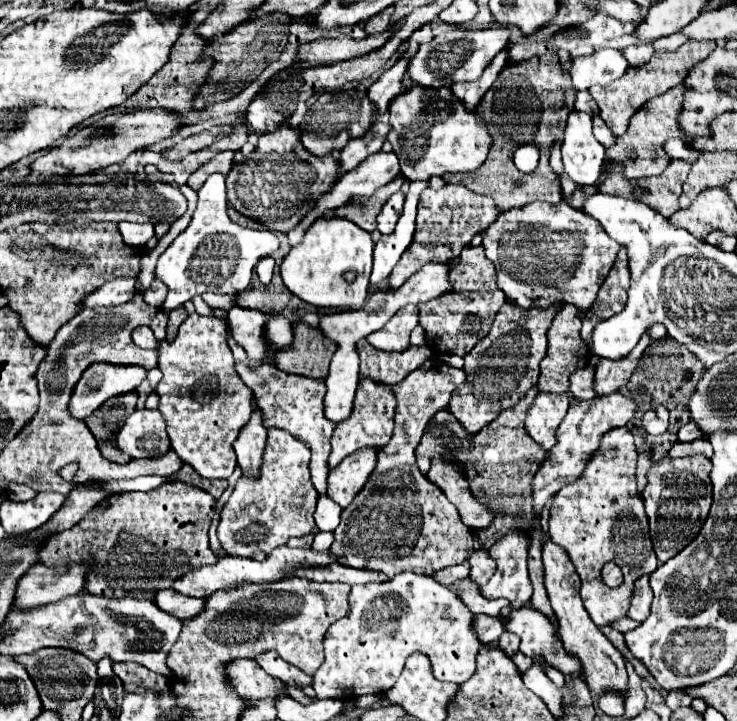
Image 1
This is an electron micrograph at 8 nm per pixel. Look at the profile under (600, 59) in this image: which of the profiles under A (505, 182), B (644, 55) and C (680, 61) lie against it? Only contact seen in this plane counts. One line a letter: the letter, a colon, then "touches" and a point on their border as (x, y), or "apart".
A: touches (572, 81)
B: touches (624, 58)
C: touches (610, 83)

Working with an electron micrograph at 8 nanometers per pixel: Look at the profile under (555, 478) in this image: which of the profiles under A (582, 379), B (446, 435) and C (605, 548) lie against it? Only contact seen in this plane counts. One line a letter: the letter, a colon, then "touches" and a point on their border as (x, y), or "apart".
A: touches (583, 400)
B: touches (532, 487)
C: touches (591, 458)

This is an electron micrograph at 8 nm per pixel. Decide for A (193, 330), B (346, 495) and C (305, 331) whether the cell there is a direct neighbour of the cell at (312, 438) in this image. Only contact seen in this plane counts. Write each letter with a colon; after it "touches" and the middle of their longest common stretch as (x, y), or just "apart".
A: touches (242, 379)
B: touches (326, 481)
C: touches (297, 374)

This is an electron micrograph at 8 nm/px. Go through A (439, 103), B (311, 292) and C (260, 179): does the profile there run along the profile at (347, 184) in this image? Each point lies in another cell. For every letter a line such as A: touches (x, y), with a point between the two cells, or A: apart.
A: touches (398, 161)
B: touches (305, 232)
C: touches (314, 205)

